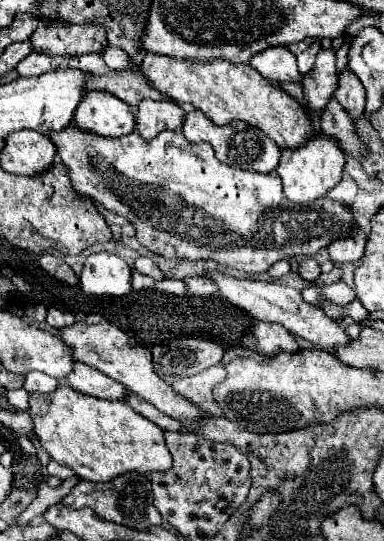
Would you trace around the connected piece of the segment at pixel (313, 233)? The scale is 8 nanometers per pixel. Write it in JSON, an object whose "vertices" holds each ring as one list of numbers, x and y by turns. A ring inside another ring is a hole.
{"vertices":[[68,126,64,132,56,132,50,138,58,148,58,156,70,170,76,192,126,218,136,228,140,246,148,248,152,254,164,256,166,260,214,260,230,270,260,274,282,258,314,256,320,248,326,248,330,240,350,234,354,224,350,208,340,202,324,196,308,206,292,204,290,200,284,200,280,176,276,172,258,174,220,164,208,142,188,142,178,130,164,130,154,140,144,142,136,132,116,140,104,140,102,136,84,136,84,132,76,132,76,128],[144,184,160,190,144,190]]}

